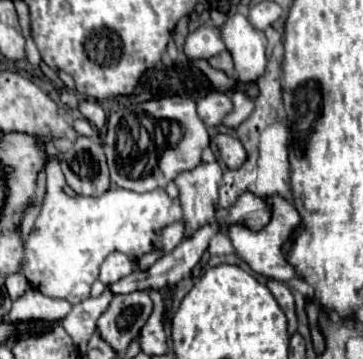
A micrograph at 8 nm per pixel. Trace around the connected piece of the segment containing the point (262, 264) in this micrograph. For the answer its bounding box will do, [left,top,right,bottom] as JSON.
[228,193,300,281]

